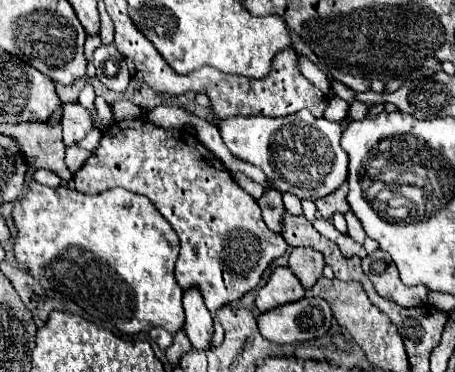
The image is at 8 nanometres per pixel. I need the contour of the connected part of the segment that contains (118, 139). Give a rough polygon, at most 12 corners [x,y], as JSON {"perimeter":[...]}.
{"perimeter":[[117,121],[77,191],[149,197],[211,313],[287,249],[185,129]]}

